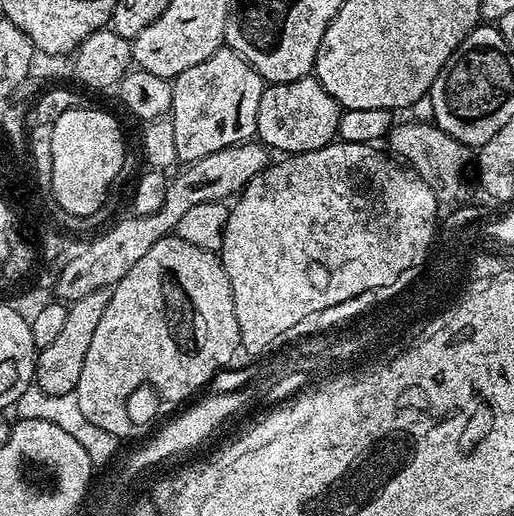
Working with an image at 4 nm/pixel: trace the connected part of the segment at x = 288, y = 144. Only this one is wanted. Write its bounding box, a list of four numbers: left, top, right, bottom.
[257,75,341,154]

